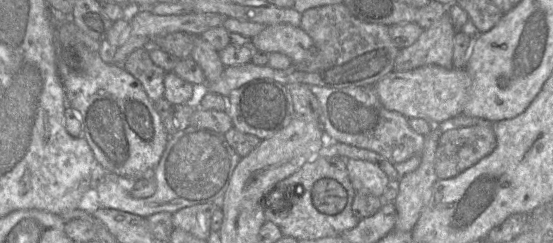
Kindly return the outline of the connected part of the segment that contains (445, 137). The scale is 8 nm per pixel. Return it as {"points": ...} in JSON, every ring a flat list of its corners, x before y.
{"points":[[491,121,471,127,445,126,435,157,438,179,454,178,494,151,497,145]]}

